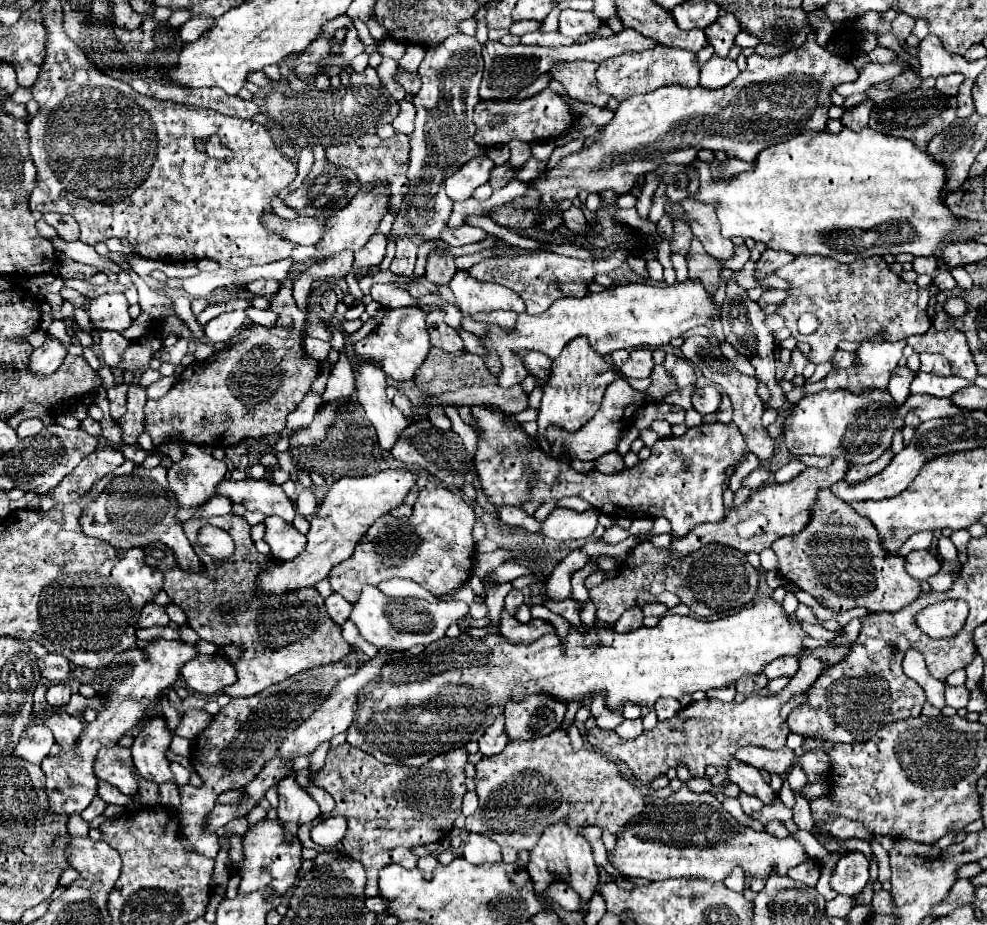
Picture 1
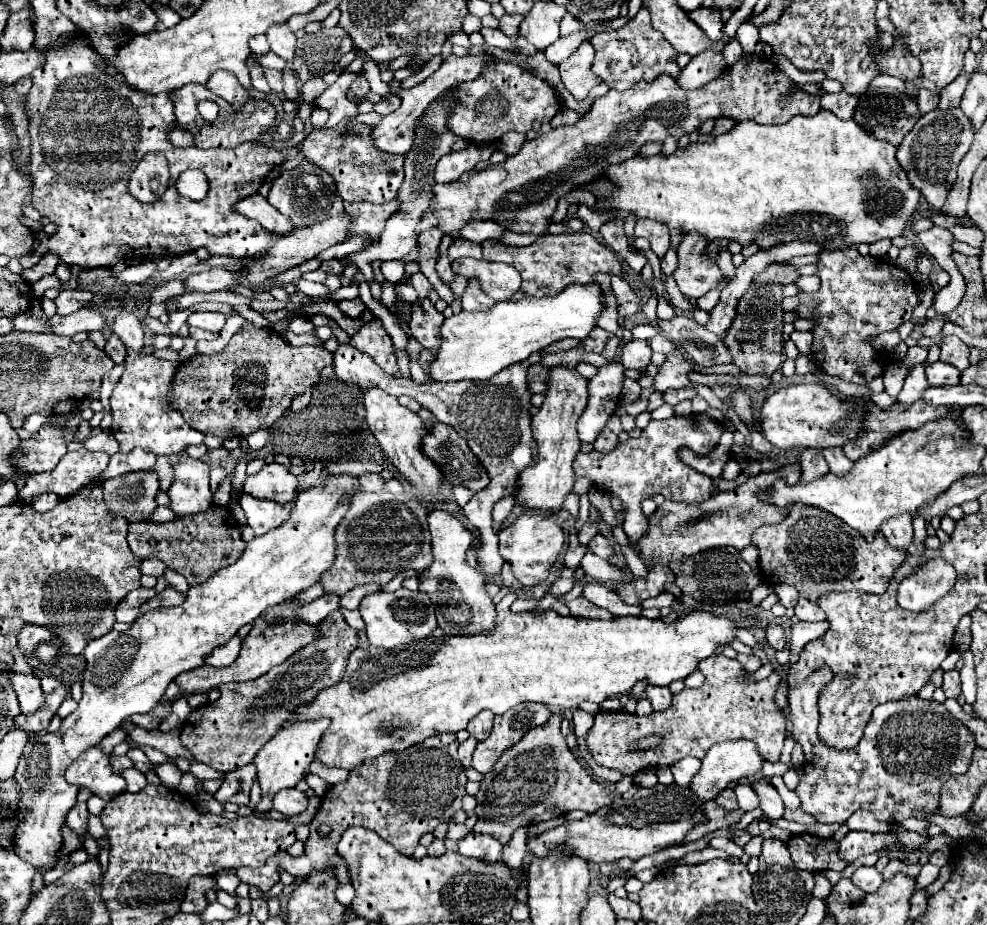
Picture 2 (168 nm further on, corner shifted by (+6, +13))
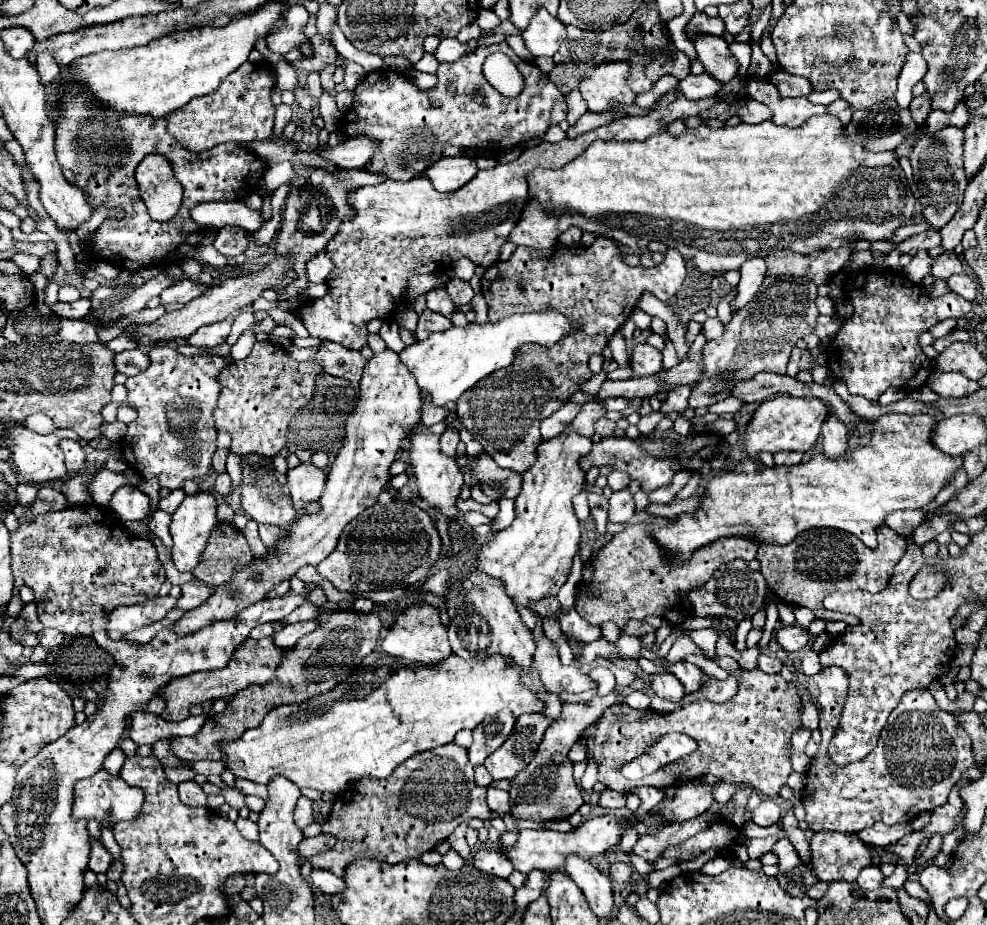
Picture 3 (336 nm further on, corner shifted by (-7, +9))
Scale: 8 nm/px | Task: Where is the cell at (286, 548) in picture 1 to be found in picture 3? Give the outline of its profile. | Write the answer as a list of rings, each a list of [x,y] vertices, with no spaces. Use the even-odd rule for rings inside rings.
[[[249,454],[241,462],[241,506],[243,510],[259,524],[275,524],[279,528],[289,528],[297,520],[297,512],[291,502],[291,494],[287,488],[285,474],[277,472],[271,458]]]

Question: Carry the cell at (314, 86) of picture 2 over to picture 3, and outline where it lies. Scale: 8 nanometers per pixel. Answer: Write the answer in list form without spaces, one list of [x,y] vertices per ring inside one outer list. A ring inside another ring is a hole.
[[[312,72],[308,75],[305,84],[305,89],[307,90],[310,96],[318,99],[321,97],[323,89],[321,87],[319,73]]]

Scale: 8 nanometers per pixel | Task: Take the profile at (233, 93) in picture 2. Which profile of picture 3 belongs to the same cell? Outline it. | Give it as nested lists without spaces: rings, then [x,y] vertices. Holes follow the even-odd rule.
[[[245,62],[245,66],[239,66],[229,78],[223,80],[223,86],[219,86],[213,94],[205,98],[195,98],[195,102],[189,102],[181,110],[175,110],[169,114],[167,130],[181,146],[185,146],[191,152],[203,152],[209,150],[217,144],[223,142],[237,142],[237,144],[247,144],[255,140],[267,140],[273,130],[273,118],[275,118],[275,106],[271,102],[271,90],[275,88],[275,78],[273,78],[273,66],[269,62]]]

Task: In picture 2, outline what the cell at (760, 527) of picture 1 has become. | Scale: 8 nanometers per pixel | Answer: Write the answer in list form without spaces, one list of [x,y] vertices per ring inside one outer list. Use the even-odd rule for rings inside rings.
[[[786,464],[778,470],[760,472],[758,476],[750,476],[744,484],[740,484],[730,492],[716,492],[714,500],[710,500],[704,506],[666,500],[654,512],[646,536],[638,542],[642,558],[654,560],[654,566],[648,570],[646,578],[636,578],[632,582],[618,584],[614,586],[614,590],[626,604],[640,604],[642,600],[660,594],[666,582],[674,582],[674,574],[668,568],[670,560],[682,560],[684,556],[692,556],[704,548],[714,548],[714,546],[734,546],[742,550],[744,546],[750,544],[750,538],[756,528],[764,524],[780,524],[790,514],[790,510],[780,510],[778,506],[760,500],[758,498],[760,490],[768,490],[768,486],[776,482],[776,478],[786,478],[788,484],[796,484],[800,482],[800,474],[802,474],[800,464]],[[692,518],[700,518],[700,522],[692,522]],[[684,522],[692,522],[692,526],[684,526]],[[662,572],[666,572],[666,576],[662,576]]]

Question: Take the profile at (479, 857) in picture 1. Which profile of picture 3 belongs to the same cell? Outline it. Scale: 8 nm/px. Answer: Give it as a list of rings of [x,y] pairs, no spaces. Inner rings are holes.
[[[479,848],[473,854],[473,866],[481,872],[487,872],[491,876],[505,878],[505,880],[513,872],[513,866],[509,864],[509,860],[503,856],[499,848]]]

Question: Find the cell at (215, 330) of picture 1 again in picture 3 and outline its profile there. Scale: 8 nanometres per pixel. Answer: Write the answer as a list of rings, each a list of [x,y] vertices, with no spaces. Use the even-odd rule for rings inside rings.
[[[225,320],[225,322],[215,322],[213,326],[201,326],[201,330],[197,330],[191,338],[189,338],[189,344],[191,346],[201,346],[201,348],[213,348],[213,346],[219,346],[227,340],[231,332],[231,322]]]

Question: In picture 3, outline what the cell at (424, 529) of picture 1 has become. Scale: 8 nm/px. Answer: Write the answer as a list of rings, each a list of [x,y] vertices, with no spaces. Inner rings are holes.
[[[393,500],[387,506],[375,504],[363,510],[353,522],[349,522],[343,534],[339,536],[335,550],[317,566],[317,572],[327,580],[331,580],[333,586],[343,592],[353,592],[359,586],[367,586],[367,590],[383,590],[383,562],[385,562],[389,568],[387,588],[401,588],[401,584],[413,586],[425,580],[425,576],[429,576],[431,566],[439,558],[439,550],[441,550],[441,538],[427,512],[423,512],[413,502]],[[419,540],[425,542],[419,544]],[[401,560],[403,560],[403,576],[401,576]]]

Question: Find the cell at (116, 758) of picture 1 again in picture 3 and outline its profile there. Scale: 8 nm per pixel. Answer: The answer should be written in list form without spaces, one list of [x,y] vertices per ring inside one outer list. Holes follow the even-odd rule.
[[[101,768],[97,774],[77,782],[75,802],[73,802],[73,818],[97,820],[99,826],[103,826],[105,822],[111,822],[109,828],[113,828],[117,822],[129,822],[129,820],[137,818],[141,804],[143,804],[143,790],[125,784],[119,776],[111,776],[107,770]]]

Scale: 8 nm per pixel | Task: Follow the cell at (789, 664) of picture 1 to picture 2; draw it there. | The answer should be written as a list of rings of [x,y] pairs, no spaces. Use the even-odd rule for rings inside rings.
[[[770,624],[766,628],[766,638],[768,638],[770,648],[774,648],[774,650],[786,648],[786,636],[784,636],[784,628],[780,624]]]

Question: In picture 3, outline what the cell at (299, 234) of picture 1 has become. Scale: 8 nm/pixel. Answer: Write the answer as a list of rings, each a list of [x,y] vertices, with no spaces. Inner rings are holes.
[[[201,202],[191,212],[193,222],[201,228],[223,228],[223,226],[241,226],[249,232],[255,232],[263,226],[259,210],[249,210],[241,202]]]

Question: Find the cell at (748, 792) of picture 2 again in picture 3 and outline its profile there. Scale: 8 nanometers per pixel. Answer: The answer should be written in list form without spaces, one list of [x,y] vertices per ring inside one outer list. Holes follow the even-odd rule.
[[[771,798],[763,800],[755,808],[751,820],[757,826],[775,826],[775,824],[779,824],[779,820],[781,820],[781,806],[779,806],[779,802],[777,800],[771,800]]]

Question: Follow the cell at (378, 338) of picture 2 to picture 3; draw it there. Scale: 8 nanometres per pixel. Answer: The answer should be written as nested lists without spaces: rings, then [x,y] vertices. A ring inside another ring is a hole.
[[[393,350],[373,354],[363,368],[359,388],[357,406],[347,418],[345,440],[329,468],[327,488],[319,500],[321,510],[317,514],[301,514],[297,522],[287,528],[287,538],[275,546],[275,554],[267,554],[267,558],[253,558],[253,562],[245,566],[239,564],[231,582],[217,586],[215,594],[207,602],[185,612],[183,618],[175,622],[177,634],[193,634],[193,630],[201,630],[201,626],[209,626],[209,622],[235,618],[253,602],[267,598],[279,582],[295,576],[299,568],[309,564],[317,566],[335,550],[343,528],[361,514],[361,510],[377,502],[381,490],[391,478],[389,468],[395,462],[401,442],[407,438],[407,432],[421,422],[421,390]]]

